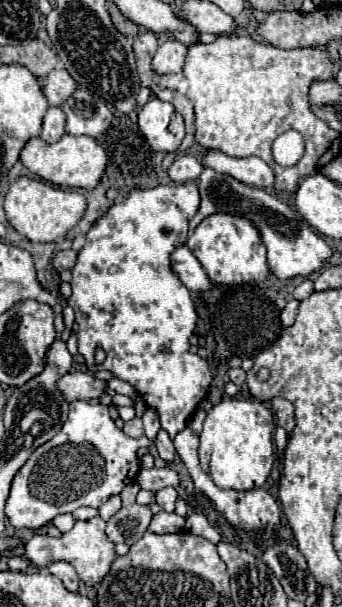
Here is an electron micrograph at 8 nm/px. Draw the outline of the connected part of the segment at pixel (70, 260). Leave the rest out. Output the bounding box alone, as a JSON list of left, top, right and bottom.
[56,249,76,271]

